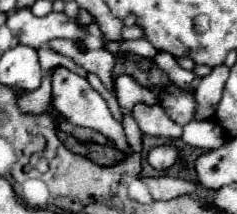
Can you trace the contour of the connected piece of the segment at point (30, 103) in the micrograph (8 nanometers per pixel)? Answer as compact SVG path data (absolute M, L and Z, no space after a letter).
M51 71L45 73L39 89L19 99L19 109L25 113L49 113L49 101L51 101Z

